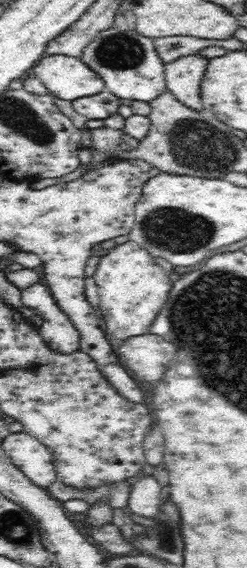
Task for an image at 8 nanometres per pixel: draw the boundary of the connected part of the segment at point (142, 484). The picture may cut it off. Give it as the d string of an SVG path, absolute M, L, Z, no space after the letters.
M152 475L138 479L129 495L129 508L136 515L156 519L161 513L163 497L160 483Z

